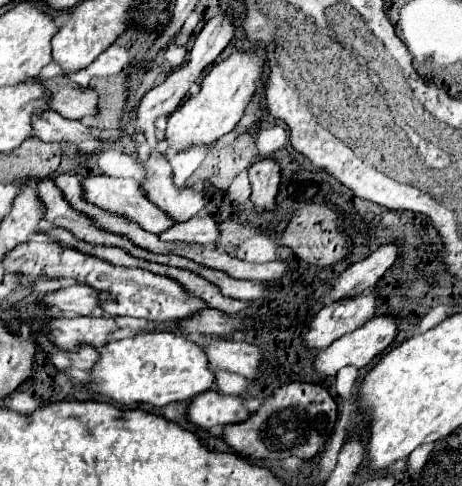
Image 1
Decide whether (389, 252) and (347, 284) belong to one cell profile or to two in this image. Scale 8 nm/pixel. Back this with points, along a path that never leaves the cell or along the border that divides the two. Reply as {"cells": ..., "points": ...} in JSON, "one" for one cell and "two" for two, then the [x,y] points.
{"cells":"one","points":[[349,283]]}

